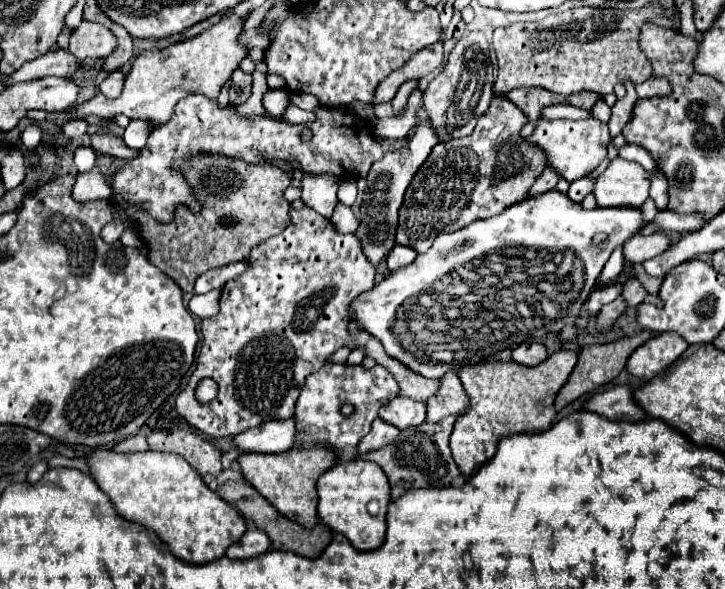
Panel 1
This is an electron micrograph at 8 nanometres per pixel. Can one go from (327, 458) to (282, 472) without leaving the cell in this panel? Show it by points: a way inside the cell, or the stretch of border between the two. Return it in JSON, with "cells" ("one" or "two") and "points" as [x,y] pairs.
{"cells":"one","points":[[295,472]]}

